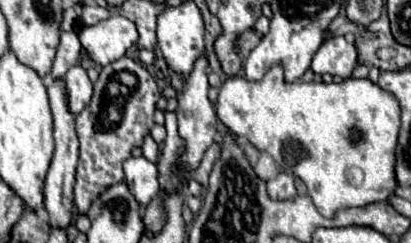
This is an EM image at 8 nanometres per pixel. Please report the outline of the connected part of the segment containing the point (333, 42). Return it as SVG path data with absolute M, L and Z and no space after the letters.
M333 37L327 39L319 49L311 63L311 71L315 75L337 75L341 79L347 79L357 65L357 49L355 45L347 43L345 37Z

